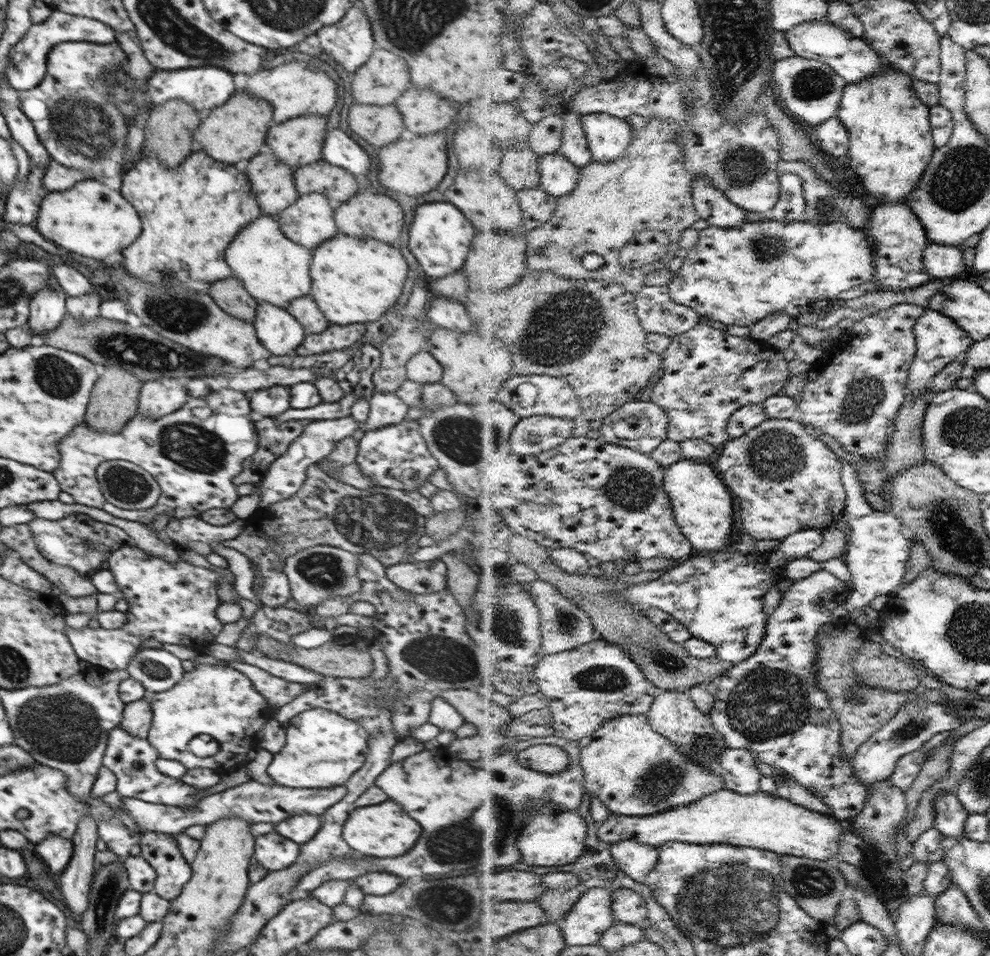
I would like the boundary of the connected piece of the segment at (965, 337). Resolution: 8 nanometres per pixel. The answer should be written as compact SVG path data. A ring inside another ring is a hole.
M926 309L926 314L918 321L917 338L919 351L917 360L914 361L911 370L909 387L914 389L914 393L922 395L932 384L932 380L946 365L957 360L958 356L964 356L973 346L973 340L969 333L959 324L954 322L949 315L940 314L936 310Z

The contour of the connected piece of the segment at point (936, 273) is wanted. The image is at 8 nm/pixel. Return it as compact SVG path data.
M929 243L926 249L926 270L933 278L951 278L969 271L963 262L963 250L960 247Z

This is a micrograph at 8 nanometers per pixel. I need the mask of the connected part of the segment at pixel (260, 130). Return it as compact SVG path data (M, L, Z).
M234 92L222 106L216 106L203 116L198 128L192 133L194 150L204 150L210 158L236 164L248 160L266 149L265 140L273 124L273 110L268 102L246 92Z

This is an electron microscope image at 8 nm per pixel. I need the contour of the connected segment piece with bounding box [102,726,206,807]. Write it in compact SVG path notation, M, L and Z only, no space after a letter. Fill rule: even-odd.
M118 726L108 733L108 744L102 762L116 775L116 792L122 798L130 797L149 803L194 807L202 798L199 797L200 792L206 788L194 789L181 779L162 774L154 764L157 758L160 758L160 753L148 742L147 738L134 737Z

